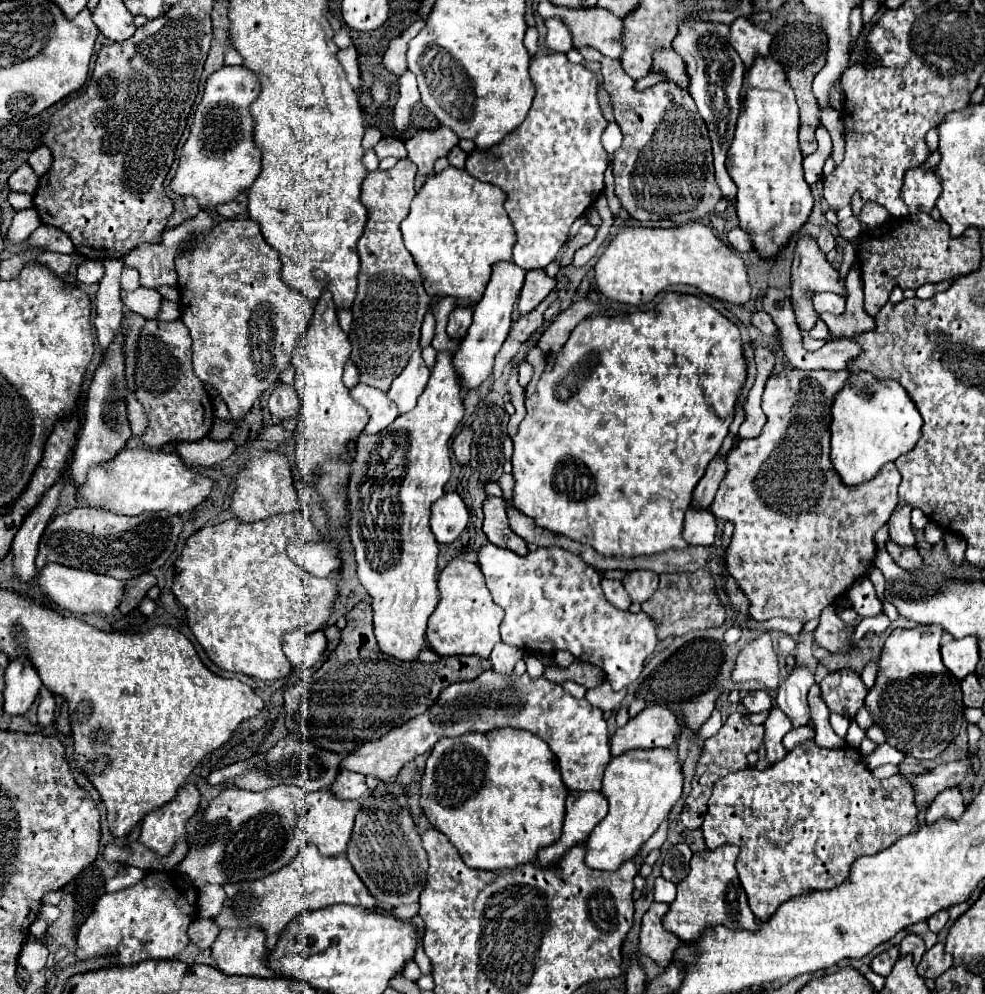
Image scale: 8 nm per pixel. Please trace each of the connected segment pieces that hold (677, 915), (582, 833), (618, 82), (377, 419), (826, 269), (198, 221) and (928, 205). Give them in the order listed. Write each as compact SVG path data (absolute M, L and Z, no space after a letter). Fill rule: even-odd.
M723 845L715 851L703 851L693 861L693 869L683 879L683 883L677 885L677 899L671 903L667 915L665 915L665 931L679 937L683 943L695 943L705 929L725 925L727 929L747 929L757 931L759 923L755 915L749 909L745 889L739 881L735 859L739 849L735 845Z
M571 791L567 797L567 813L561 841L541 849L539 865L555 865L573 845L587 841L589 831L607 815L607 799L597 791Z
M577 47L577 51L583 55L583 59L601 63L601 73L603 73L601 85L611 97L615 123L619 125L623 133L623 147L617 151L617 157L613 163L615 195L619 197L623 209L629 211L629 215L639 221L649 221L653 217L653 221L669 219L677 225L699 221L715 213L715 205L721 199L721 189L717 189L717 181L713 173L713 153L711 153L707 125L697 113L697 105L693 97L687 91L679 89L675 83L657 83L643 91L635 91L633 79L621 69L619 61L609 59L591 47Z
M359 383L355 389L351 389L351 395L359 405L371 411L371 419L365 427L365 433L381 433L399 417L397 405L393 405L389 395L377 387Z
M799 235L795 259L793 259L793 273L791 273L791 303L793 303L793 313L801 331L809 331L817 323L817 311L809 301L809 293L819 293L819 291L833 291L841 297L847 297L847 289L845 289L845 283L841 281L839 271L827 263L825 255L819 251L817 243L811 237Z
M201 211L197 217L181 223L179 227L167 229L163 233L163 241L159 245L143 243L143 245L135 247L129 255L125 255L123 261L125 261L125 265L131 265L131 267L135 267L139 271L143 287L149 287L149 289L157 289L161 285L173 285L173 287L177 287L177 273L175 273L175 267L173 267L173 259L175 259L177 251L187 249L191 245L189 241L195 241L195 237L201 237L201 233L207 233L213 225L215 225L215 219L207 211Z
M909 169L905 173L905 185L901 189L901 197L909 207L911 215L917 215L917 211L929 213L935 207L935 201L941 193L941 183L937 181L935 169Z

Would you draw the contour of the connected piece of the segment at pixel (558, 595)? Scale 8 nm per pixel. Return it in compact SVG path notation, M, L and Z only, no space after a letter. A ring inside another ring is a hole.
M489 543L481 547L479 563L491 599L505 611L501 623L501 637L505 643L517 645L523 651L537 655L553 655L557 651L569 651L579 661L599 667L605 673L605 681L609 681L615 691L621 691L639 677L645 659L653 653L657 645L655 623L643 611L631 613L613 607L603 595L601 575L591 565L587 565L579 555L561 547L539 547L535 553L521 557L509 549L501 549Z

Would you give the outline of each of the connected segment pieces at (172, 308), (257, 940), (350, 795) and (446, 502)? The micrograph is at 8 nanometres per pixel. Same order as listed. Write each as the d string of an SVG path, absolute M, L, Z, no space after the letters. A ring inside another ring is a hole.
M163 299L163 303L161 303L161 313L157 313L157 319L165 319L165 321L179 319L179 305L173 303L173 301Z
M259 927L223 929L211 951L219 971L225 975L273 977L265 969L265 933Z
M341 771L339 777L335 777L331 791L337 799L359 799L367 791L365 775L353 771Z
M453 491L445 493L431 509L431 531L439 545L453 543L467 527L469 513L463 499Z

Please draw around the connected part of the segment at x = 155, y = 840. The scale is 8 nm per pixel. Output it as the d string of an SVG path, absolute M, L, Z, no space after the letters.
M195 783L183 787L177 797L161 809L151 811L143 819L141 843L153 849L157 855L171 853L175 841L187 835L187 823L195 815L199 805L199 791Z

